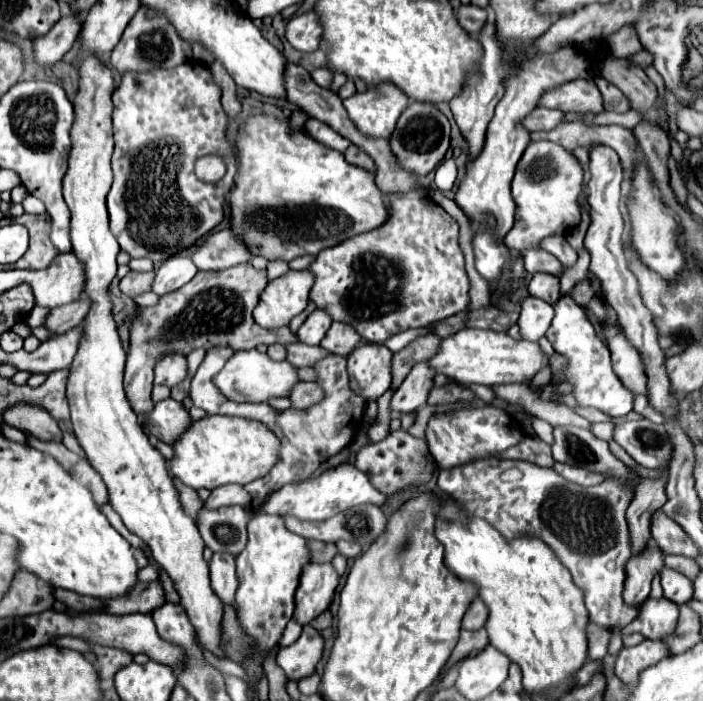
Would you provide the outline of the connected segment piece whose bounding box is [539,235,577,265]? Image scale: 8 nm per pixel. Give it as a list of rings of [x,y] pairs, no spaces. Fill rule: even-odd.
[[[549,235],[539,241],[539,247],[551,255],[555,255],[563,265],[573,265],[577,261],[577,253],[569,247],[569,243],[561,235]]]

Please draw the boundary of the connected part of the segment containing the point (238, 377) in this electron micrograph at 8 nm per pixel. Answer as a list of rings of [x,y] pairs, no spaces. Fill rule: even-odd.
[[[257,349],[251,351],[243,351],[243,353],[233,353],[229,357],[229,361],[225,363],[225,367],[213,377],[213,383],[217,385],[217,389],[231,401],[237,403],[263,403],[269,397],[287,397],[287,393],[291,391],[291,385],[295,385],[297,379],[297,371],[293,365],[289,365],[287,361],[271,361],[267,357],[267,353],[259,353]]]

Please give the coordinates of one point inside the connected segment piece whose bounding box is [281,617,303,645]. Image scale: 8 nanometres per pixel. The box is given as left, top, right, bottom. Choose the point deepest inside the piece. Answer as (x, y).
(294, 628)

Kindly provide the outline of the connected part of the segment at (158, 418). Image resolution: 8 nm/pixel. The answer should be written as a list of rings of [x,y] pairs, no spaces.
[[[163,399],[143,415],[143,427],[163,443],[175,443],[191,425],[189,411],[175,399]]]

